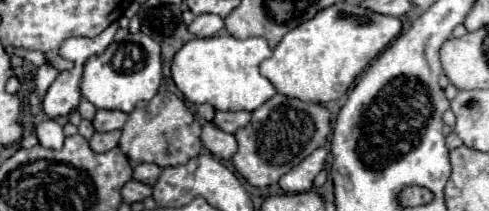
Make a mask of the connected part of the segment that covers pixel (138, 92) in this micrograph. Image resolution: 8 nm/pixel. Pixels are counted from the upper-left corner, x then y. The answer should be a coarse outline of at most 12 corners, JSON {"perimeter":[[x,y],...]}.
{"perimeter":[[112,41],[84,67],[82,97],[130,113],[162,83],[160,45]]}

